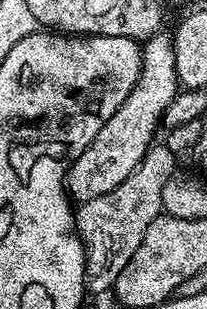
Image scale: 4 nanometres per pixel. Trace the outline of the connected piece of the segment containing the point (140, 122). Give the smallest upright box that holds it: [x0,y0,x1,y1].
[65,32,178,204]

